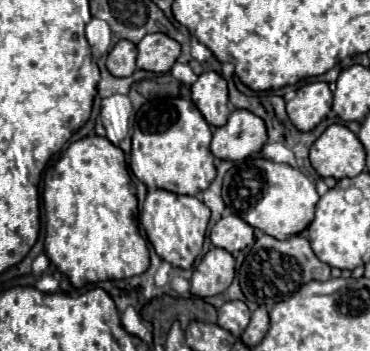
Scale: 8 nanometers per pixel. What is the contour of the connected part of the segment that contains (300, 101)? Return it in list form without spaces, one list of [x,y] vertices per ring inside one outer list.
[[[310,82],[298,88],[296,96],[286,104],[292,124],[308,132],[312,130],[332,108],[332,92],[326,82]]]

